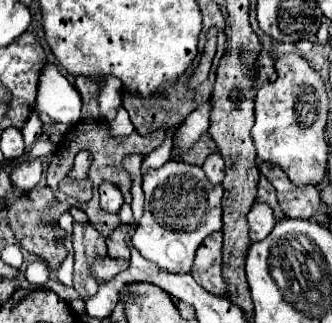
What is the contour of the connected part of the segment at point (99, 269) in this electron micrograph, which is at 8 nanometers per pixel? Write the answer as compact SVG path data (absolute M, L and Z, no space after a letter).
M105 256L105 258L97 258L91 266L91 276L95 276L95 280L99 284L111 280L115 274L123 272L123 268L127 268L129 260L121 260L121 258L111 258L111 256Z

